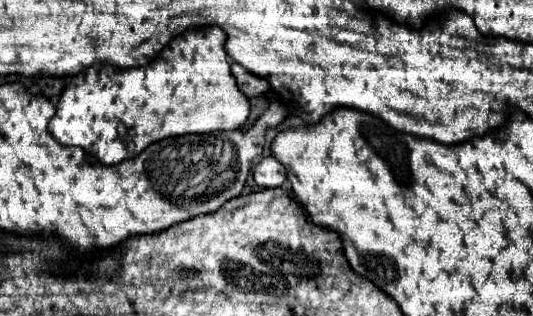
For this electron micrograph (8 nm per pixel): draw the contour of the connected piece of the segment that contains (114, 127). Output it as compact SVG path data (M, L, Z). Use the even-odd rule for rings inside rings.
M215 25L187 29L171 40L169 48L173 57L159 55L145 67L117 69L113 65L91 65L83 73L69 77L61 93L57 113L49 123L53 137L61 145L85 149L103 165L117 165L129 157L137 157L135 153L141 153L145 147L165 137L241 129L249 117L249 101L233 81L233 73L225 55L225 33L221 33L221 29Z

